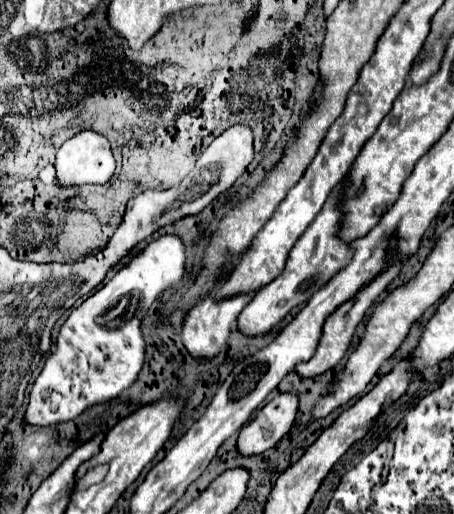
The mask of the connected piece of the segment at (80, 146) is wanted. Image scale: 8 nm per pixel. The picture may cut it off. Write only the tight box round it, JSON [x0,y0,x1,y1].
[55,130,115,186]

